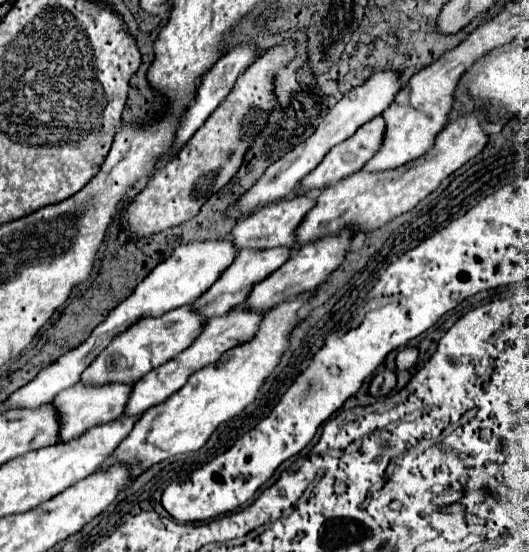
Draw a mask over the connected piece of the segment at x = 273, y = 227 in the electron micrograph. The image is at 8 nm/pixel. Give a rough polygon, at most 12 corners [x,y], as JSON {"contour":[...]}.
{"contour":[[284,197],[238,221],[238,249],[296,243],[296,229],[316,205]]}

